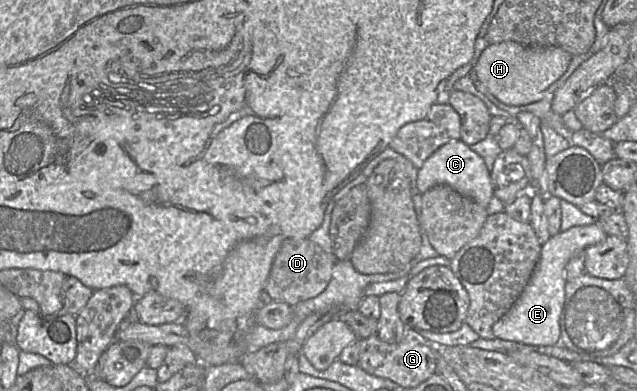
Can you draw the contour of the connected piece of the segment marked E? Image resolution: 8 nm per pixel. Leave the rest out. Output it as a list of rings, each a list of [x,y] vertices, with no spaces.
[[[597,222],[586,226],[574,226],[551,236],[541,246],[539,260],[532,275],[517,300],[492,327],[497,339],[527,346],[551,346],[560,344],[560,315],[565,300],[564,269],[571,257],[605,239],[606,233]]]

